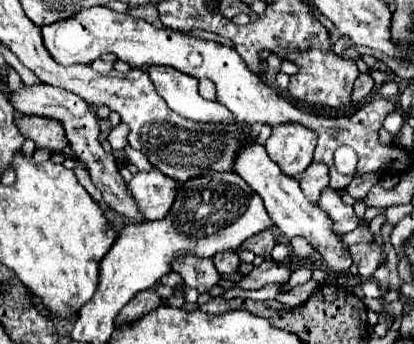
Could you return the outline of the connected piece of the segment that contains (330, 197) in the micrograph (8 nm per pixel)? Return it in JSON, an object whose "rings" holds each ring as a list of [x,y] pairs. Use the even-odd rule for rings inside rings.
{"rings":[[[325,188],[319,196],[317,206],[331,218],[333,222],[333,230],[337,234],[349,234],[351,230],[355,230],[359,226],[359,218],[355,216],[353,208],[347,206],[337,190]]]}

